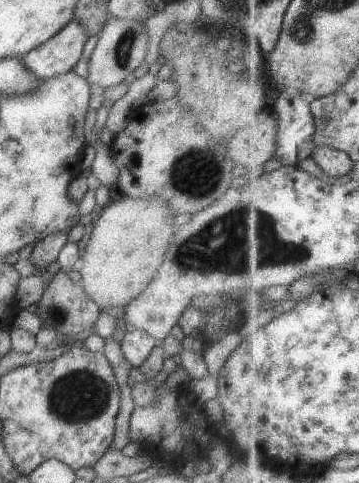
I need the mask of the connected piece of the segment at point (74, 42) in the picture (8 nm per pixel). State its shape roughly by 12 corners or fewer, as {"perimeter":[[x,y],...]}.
{"perimeter":[[73,18],[21,56],[41,79],[73,71],[88,39]]}

